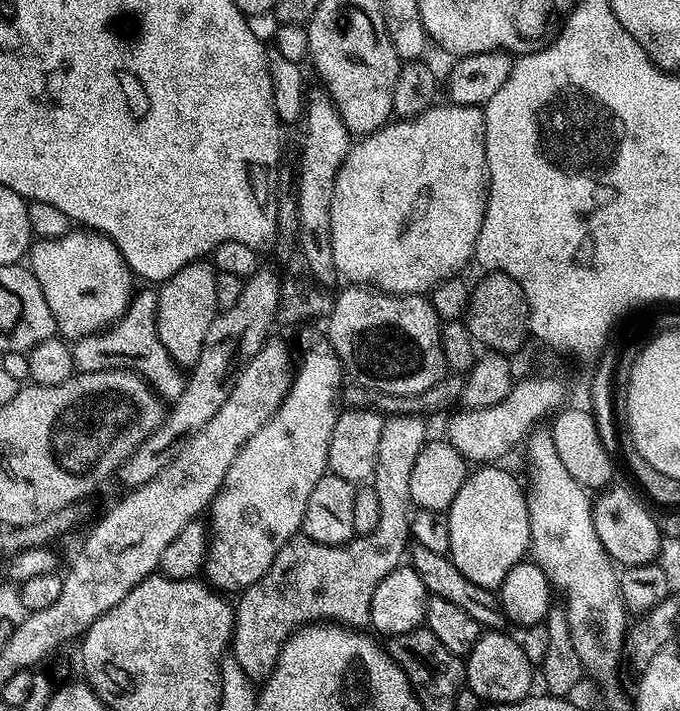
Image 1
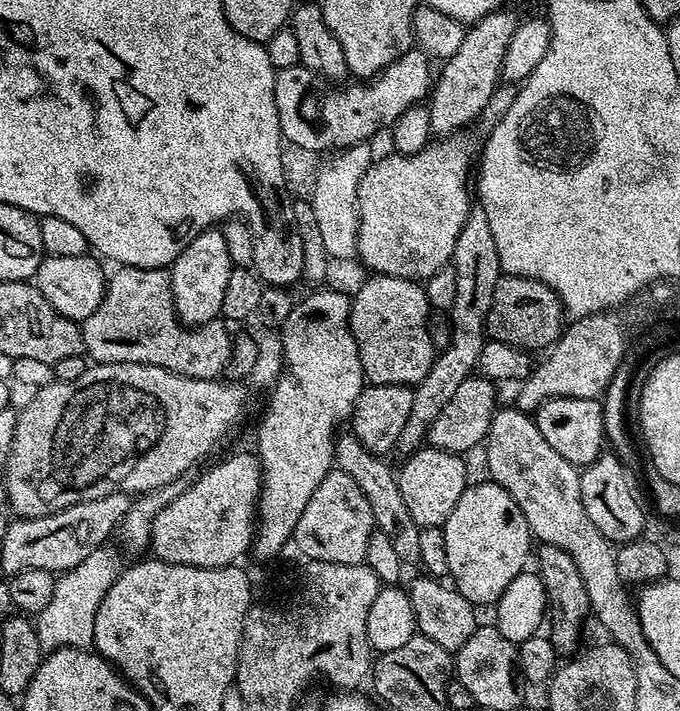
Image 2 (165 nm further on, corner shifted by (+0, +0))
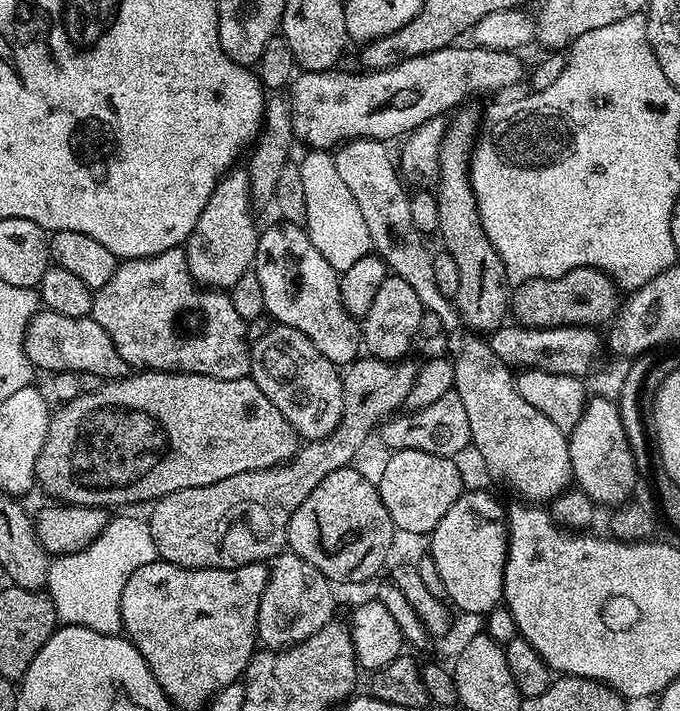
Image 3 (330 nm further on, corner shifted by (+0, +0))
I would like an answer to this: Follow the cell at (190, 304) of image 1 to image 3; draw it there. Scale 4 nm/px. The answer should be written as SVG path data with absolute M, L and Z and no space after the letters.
M233 167L218 182L214 194L210 194L210 202L206 202L186 241L188 269L197 284L213 290L230 290L255 265L261 229L256 228L252 212L250 178L243 167Z

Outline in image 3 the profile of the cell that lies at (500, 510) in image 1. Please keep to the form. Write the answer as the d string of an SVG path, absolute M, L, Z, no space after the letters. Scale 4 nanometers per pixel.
M461 491L454 506L446 510L446 518L442 518L442 522L438 522L436 529L430 533L431 540L430 555L434 558L434 566L438 566L442 586L446 586L446 594L453 609L461 608L472 616L483 617L501 607L504 598L504 567L508 557L508 517L503 503L500 505L488 492Z

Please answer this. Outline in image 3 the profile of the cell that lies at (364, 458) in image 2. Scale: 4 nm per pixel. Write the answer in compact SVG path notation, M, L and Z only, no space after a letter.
M285 324L272 326L250 344L252 371L250 379L282 410L282 418L290 422L301 441L311 442L326 438L340 424L342 406L341 369L332 364L312 345L306 334Z

